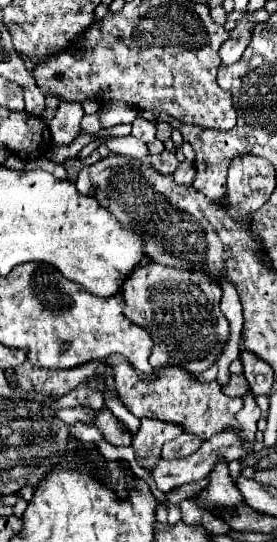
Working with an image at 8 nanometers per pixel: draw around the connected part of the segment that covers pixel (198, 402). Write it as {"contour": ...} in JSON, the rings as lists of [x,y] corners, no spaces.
{"contour":[[[109,356],[105,364],[113,370],[115,388],[119,392],[121,402],[137,418],[157,418],[165,422],[175,422],[181,424],[187,432],[201,436],[203,440],[209,440],[213,434],[225,430],[227,426],[237,428],[235,414],[241,410],[243,400],[223,394],[219,382],[201,384],[193,374],[179,366],[163,366],[155,372],[157,376],[153,380],[141,380],[137,376],[137,370],[123,356]]]}

